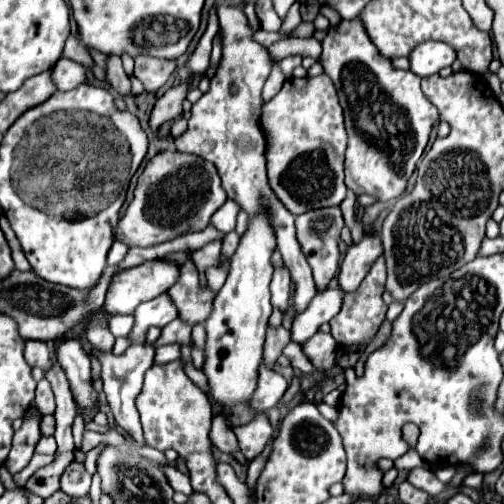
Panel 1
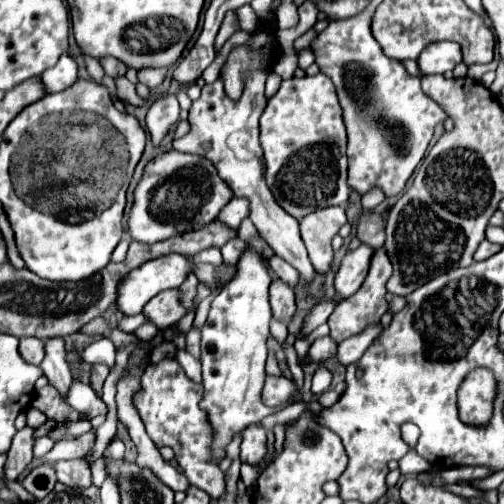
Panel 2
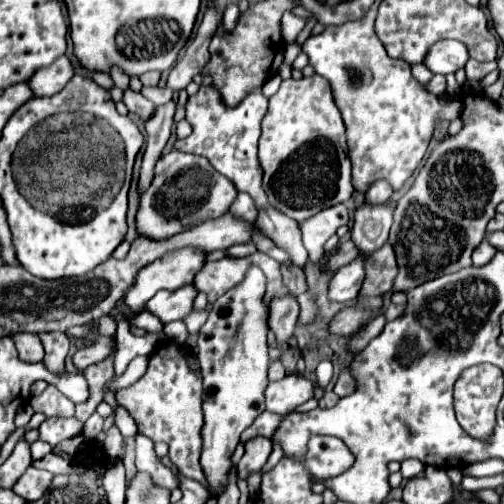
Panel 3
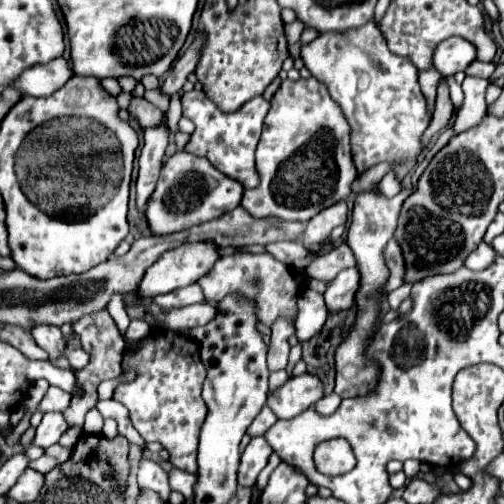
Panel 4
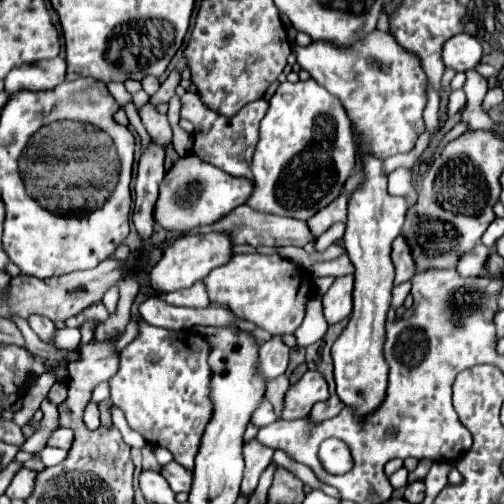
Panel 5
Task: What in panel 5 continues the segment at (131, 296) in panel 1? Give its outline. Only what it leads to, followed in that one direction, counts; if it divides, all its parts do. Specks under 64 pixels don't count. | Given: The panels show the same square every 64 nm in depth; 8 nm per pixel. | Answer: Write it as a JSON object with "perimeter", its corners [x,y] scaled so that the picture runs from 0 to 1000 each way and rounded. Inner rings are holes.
{"perimeter":[[[417,460],[413,468],[369,468],[349,476],[333,500],[294,536],[294,563],[302,579],[345,579],[357,571],[377,571],[385,560],[413,548],[413,540],[437,524],[448,524],[460,508],[460,484],[437,460]]]}

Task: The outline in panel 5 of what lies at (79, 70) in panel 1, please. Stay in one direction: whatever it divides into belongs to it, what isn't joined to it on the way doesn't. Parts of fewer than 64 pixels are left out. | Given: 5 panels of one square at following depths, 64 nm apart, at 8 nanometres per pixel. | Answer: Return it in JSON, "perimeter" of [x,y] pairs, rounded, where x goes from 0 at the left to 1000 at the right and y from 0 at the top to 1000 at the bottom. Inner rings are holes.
{"perimeter":[[[111,111],[103,119],[83,119],[71,127],[48,127],[48,135],[28,135],[12,155],[12,183],[91,183],[111,175],[131,159],[131,119]]]}

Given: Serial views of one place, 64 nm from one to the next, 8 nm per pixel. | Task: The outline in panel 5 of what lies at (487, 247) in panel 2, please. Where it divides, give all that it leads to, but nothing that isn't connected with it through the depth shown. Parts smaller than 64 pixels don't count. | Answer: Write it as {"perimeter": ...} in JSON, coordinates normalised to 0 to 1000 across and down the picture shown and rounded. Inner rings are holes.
{"perimeter":[[[944,484],[944,492],[929,504],[921,504],[909,524],[905,524],[905,536],[913,540],[913,548],[948,548],[956,536],[960,536],[960,524],[972,508],[972,496],[960,492],[960,484]]]}

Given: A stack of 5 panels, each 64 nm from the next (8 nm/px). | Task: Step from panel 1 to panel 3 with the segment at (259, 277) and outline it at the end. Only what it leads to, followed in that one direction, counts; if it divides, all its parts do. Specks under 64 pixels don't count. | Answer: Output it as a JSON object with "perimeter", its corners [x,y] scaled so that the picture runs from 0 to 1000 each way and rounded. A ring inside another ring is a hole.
{"perimeter":[[[496,528],[484,556],[468,563],[468,571],[448,575],[425,603],[413,623],[413,635],[397,651],[393,667],[393,714],[401,726],[401,758],[405,758],[405,786],[401,786],[401,817],[405,817],[405,853],[401,853],[401,909],[397,921],[405,929],[405,940],[413,944],[417,968],[425,972],[421,984],[433,984],[444,976],[452,956],[452,933],[460,925],[456,909],[472,885],[476,861],[528,813],[524,806],[524,774],[532,762],[532,687],[528,687],[528,663],[532,663],[532,603],[524,595],[528,587],[528,548],[512,528]]]}

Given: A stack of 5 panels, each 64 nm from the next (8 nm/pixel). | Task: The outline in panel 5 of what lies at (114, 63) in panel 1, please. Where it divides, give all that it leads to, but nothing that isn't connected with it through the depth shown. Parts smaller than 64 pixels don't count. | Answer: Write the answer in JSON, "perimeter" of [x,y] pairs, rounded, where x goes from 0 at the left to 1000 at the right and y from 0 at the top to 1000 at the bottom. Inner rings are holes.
{"perimeter":[[[286,206],[282,214],[274,214],[274,226],[282,234],[282,246],[290,250],[294,266],[313,282],[313,286],[325,286],[333,290],[341,282],[341,254],[329,238],[325,226],[317,226],[302,206]]]}

